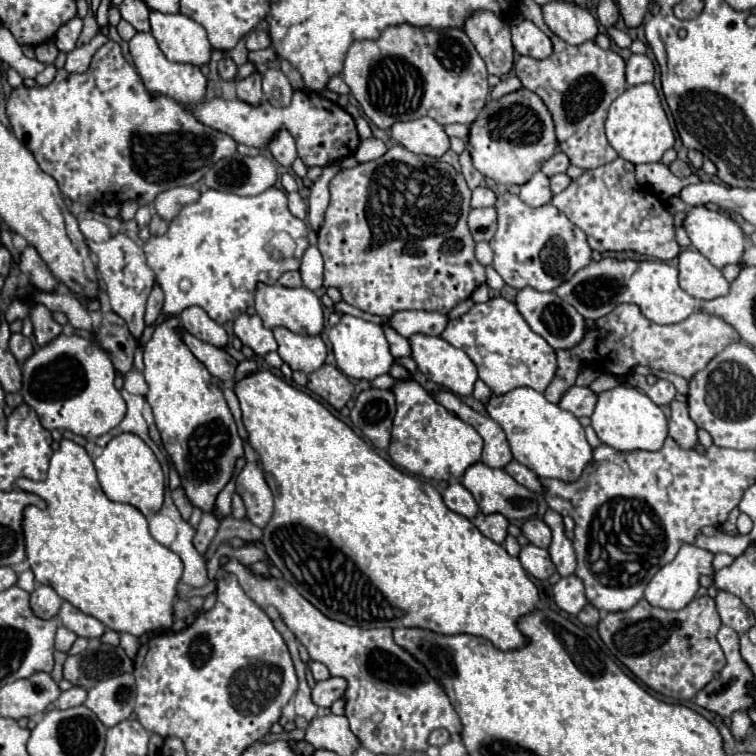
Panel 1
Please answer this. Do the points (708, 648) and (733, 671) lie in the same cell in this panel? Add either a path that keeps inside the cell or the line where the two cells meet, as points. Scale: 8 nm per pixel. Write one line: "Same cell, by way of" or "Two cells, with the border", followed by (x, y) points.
Two cells, with the border (692, 702), (696, 694), (708, 682), (711, 682), (713, 677), (718, 676), (727, 664), (724, 651), (716, 638), (722, 624)

